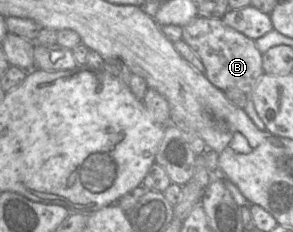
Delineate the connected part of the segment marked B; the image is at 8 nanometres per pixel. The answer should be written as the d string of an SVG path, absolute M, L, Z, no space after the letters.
M197 16L182 27L182 39L193 49L205 68L208 80L222 91L239 89L248 97L259 78L264 74L262 54L255 40L226 25L220 18Z

